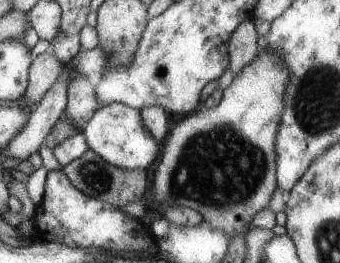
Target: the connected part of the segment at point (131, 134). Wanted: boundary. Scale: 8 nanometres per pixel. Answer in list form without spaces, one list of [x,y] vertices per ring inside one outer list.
[[[122,103],[100,106],[92,118],[84,123],[81,133],[90,150],[110,164],[123,169],[151,168],[160,157],[161,145],[144,126],[140,111]]]

